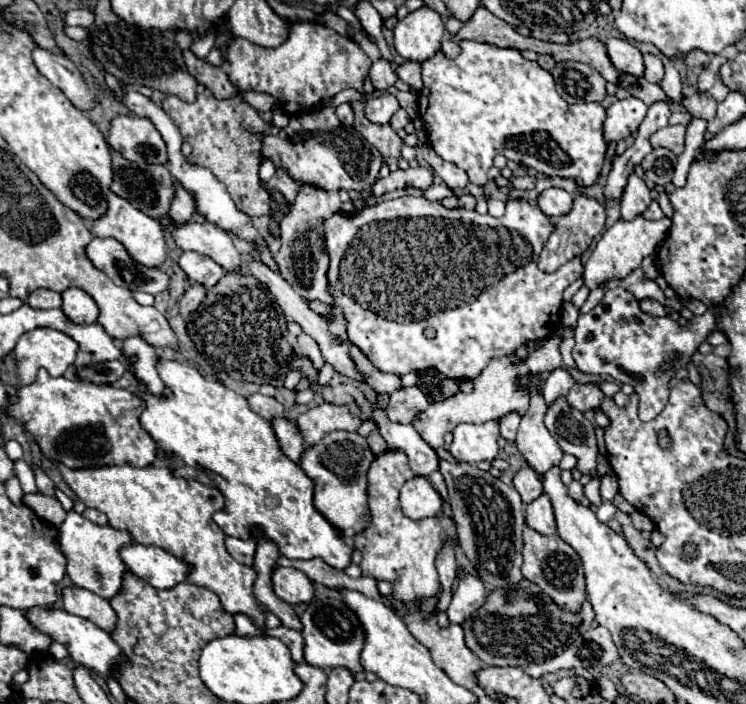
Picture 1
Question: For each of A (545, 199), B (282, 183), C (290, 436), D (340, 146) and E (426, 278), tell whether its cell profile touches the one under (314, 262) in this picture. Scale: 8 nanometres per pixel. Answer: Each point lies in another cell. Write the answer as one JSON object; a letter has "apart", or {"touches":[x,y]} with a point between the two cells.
{"A":"apart","B":{"touches":[296,193]},"C":"apart","D":{"touches":[317,187]},"E":{"touches":[329,256]}}

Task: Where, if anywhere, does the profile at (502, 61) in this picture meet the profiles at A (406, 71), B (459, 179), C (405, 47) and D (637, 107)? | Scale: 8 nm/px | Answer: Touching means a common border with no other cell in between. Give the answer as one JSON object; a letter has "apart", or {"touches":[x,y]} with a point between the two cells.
{"A":{"touches":[421,79]},"B":{"touches":[449,161]},"C":{"touches":[431,57]},"D":{"touches":[602,127]}}

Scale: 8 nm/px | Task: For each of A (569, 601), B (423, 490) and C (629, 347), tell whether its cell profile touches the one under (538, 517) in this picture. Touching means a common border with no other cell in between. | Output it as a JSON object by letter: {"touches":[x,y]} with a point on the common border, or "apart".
{"A":{"touches":[539,532]},"B":"apart","C":"apart"}

